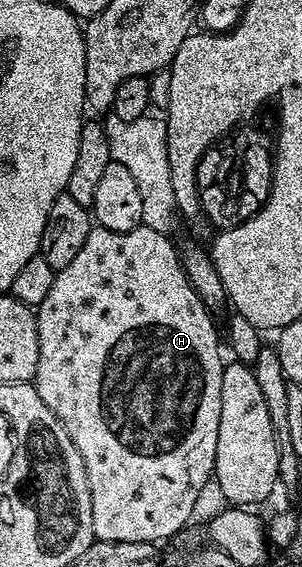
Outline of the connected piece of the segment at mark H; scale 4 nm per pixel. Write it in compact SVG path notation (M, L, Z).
M139 224L130 231L114 231L104 229L103 227L93 226L90 230L88 238L84 241L84 246L80 249L80 253L76 253L72 265L68 265L62 271L55 274L52 281L52 289L48 289L48 297L44 297L44 301L38 308L36 314L38 317L38 336L40 337L40 361L36 361L36 373L33 377L34 388L40 393L40 401L44 401L44 405L48 405L48 409L52 409L52 413L60 421L60 425L64 425L64 429L68 433L68 437L72 437L72 445L76 445L76 449L80 453L80 457L84 461L84 469L88 473L88 489L92 497L92 529L94 537L97 541L148 541L149 543L161 544L162 539L166 541L173 540L179 531L187 526L186 522L194 515L194 506L198 503L198 498L202 495L202 490L206 487L206 482L211 482L214 474L214 462L216 461L216 437L220 433L220 389L222 388L222 369L224 366L224 358L218 352L218 339L220 343L220 331L214 328L215 316L207 309L199 295L196 294L194 287L188 281L186 271L182 267L181 256L177 246L174 247L170 241L170 237L162 232L154 231L144 224Z

